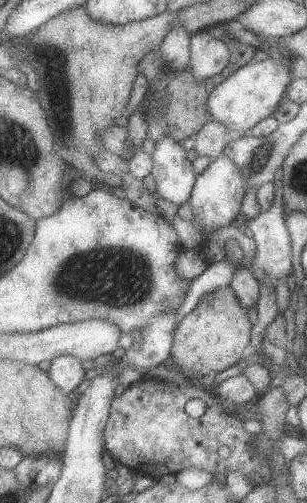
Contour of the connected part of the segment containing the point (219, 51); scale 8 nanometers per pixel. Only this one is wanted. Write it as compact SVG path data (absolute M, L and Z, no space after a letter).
M208 31L193 34L191 40L191 67L193 74L198 78L210 78L222 74L230 64L230 49L222 39L213 37Z

